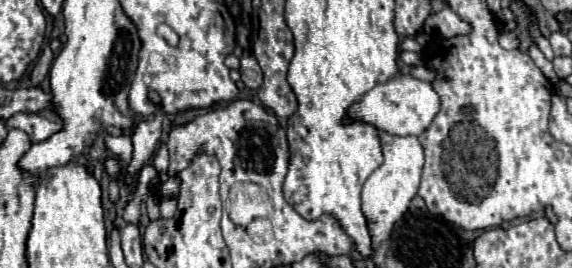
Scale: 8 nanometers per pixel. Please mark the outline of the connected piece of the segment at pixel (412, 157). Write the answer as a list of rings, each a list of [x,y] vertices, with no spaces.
[[[382,133],[380,139],[382,139],[384,163],[366,179],[366,183],[362,187],[362,211],[370,223],[374,251],[380,249],[382,241],[390,235],[394,223],[406,213],[410,201],[418,193],[422,165],[424,165],[424,149],[420,145],[418,137],[414,137],[414,135],[396,137],[390,133]]]

